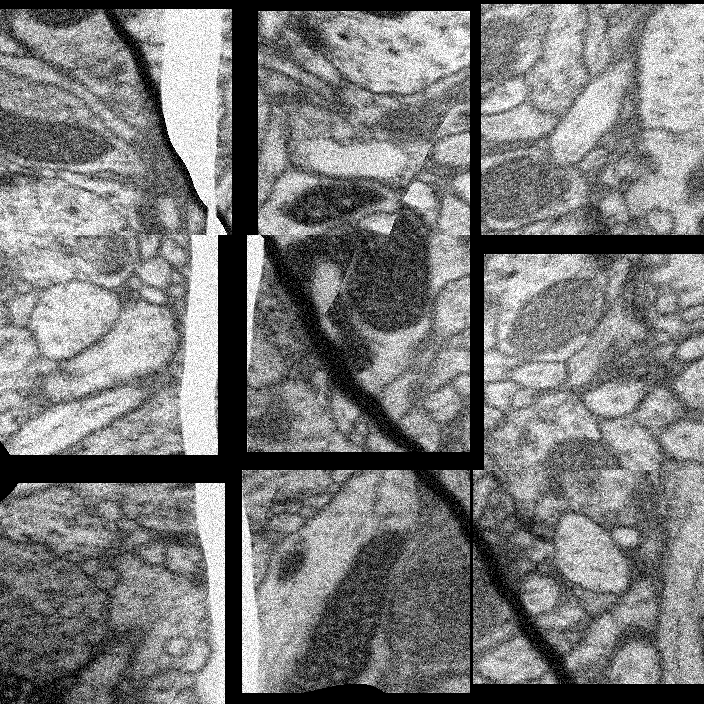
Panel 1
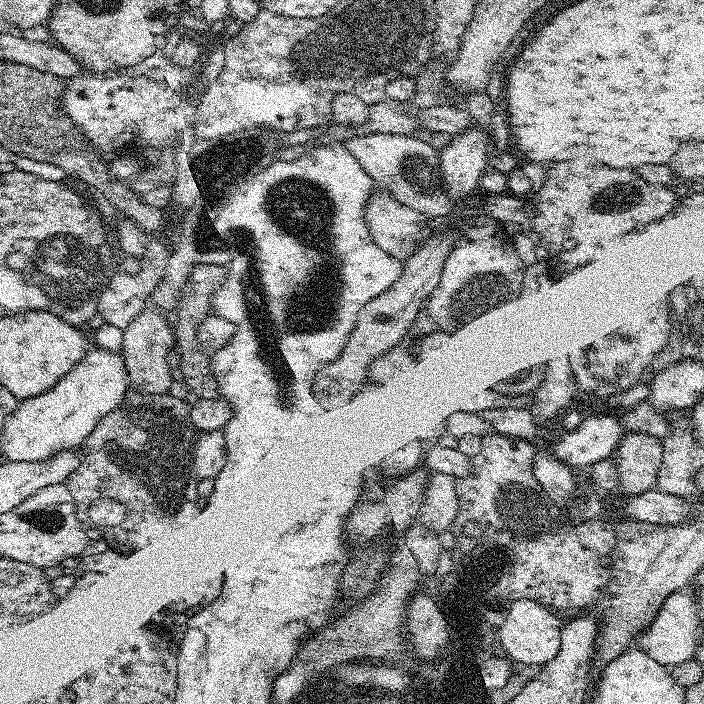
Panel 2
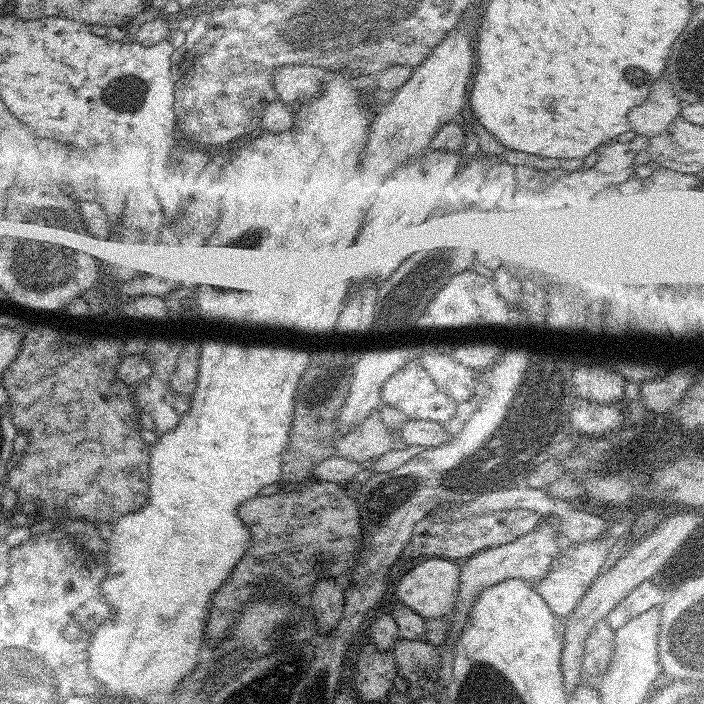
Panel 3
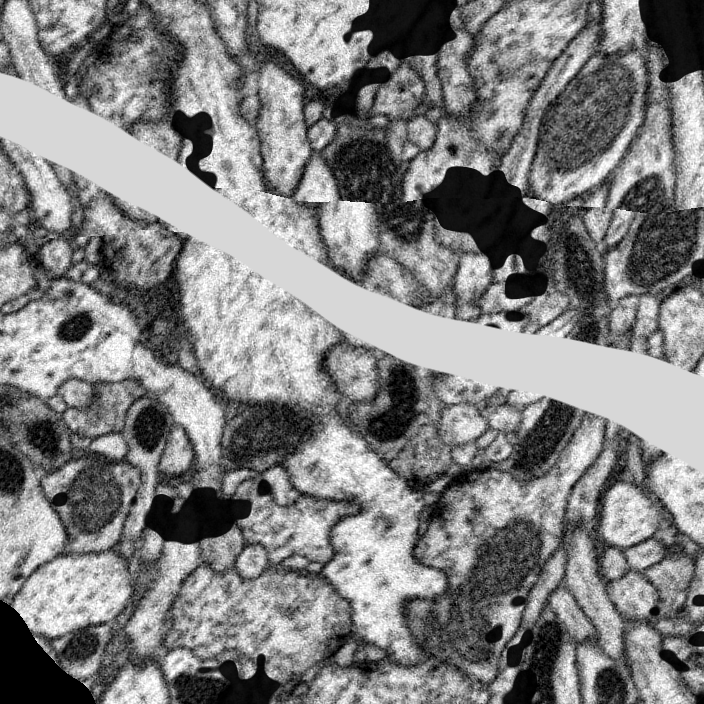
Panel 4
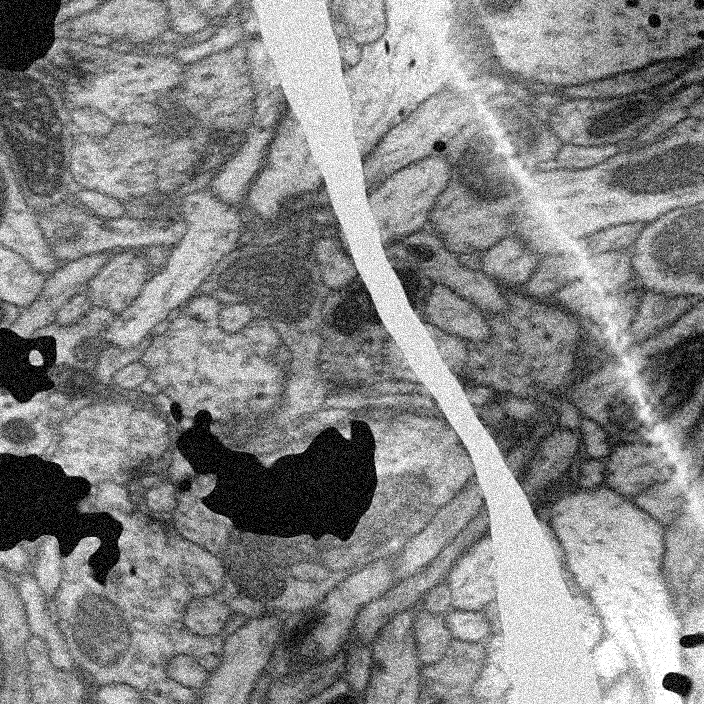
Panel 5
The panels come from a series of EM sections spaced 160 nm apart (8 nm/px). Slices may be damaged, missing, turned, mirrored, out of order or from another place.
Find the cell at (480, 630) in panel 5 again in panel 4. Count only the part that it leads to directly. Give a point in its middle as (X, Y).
(641, 556)

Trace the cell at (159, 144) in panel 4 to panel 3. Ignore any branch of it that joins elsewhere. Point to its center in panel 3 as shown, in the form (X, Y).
(297, 83)

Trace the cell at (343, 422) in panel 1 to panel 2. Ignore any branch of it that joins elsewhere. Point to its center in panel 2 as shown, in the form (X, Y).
(210, 455)

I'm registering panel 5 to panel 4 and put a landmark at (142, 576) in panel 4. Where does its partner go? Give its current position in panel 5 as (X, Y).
(67, 306)

